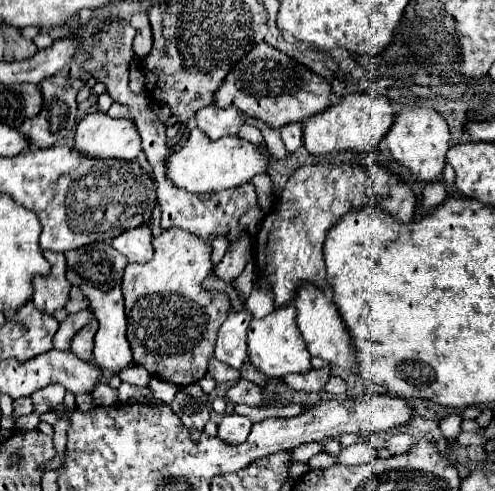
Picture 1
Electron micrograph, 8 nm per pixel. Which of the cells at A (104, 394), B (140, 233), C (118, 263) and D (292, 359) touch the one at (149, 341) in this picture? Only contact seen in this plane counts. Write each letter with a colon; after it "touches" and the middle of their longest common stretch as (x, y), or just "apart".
A: apart
B: touches (148, 259)
C: touches (125, 315)
D: apart

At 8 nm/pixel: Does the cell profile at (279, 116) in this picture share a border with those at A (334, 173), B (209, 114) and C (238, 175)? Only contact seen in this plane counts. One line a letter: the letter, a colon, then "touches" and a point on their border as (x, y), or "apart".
A: apart
B: touches (236, 108)
C: apart

